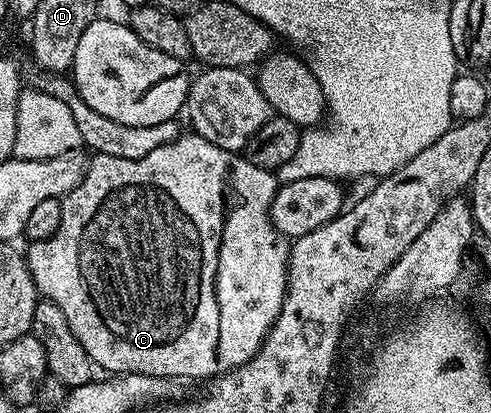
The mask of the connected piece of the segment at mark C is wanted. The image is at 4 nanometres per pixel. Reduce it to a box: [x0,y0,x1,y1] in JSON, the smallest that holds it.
[24,134,288,381]

